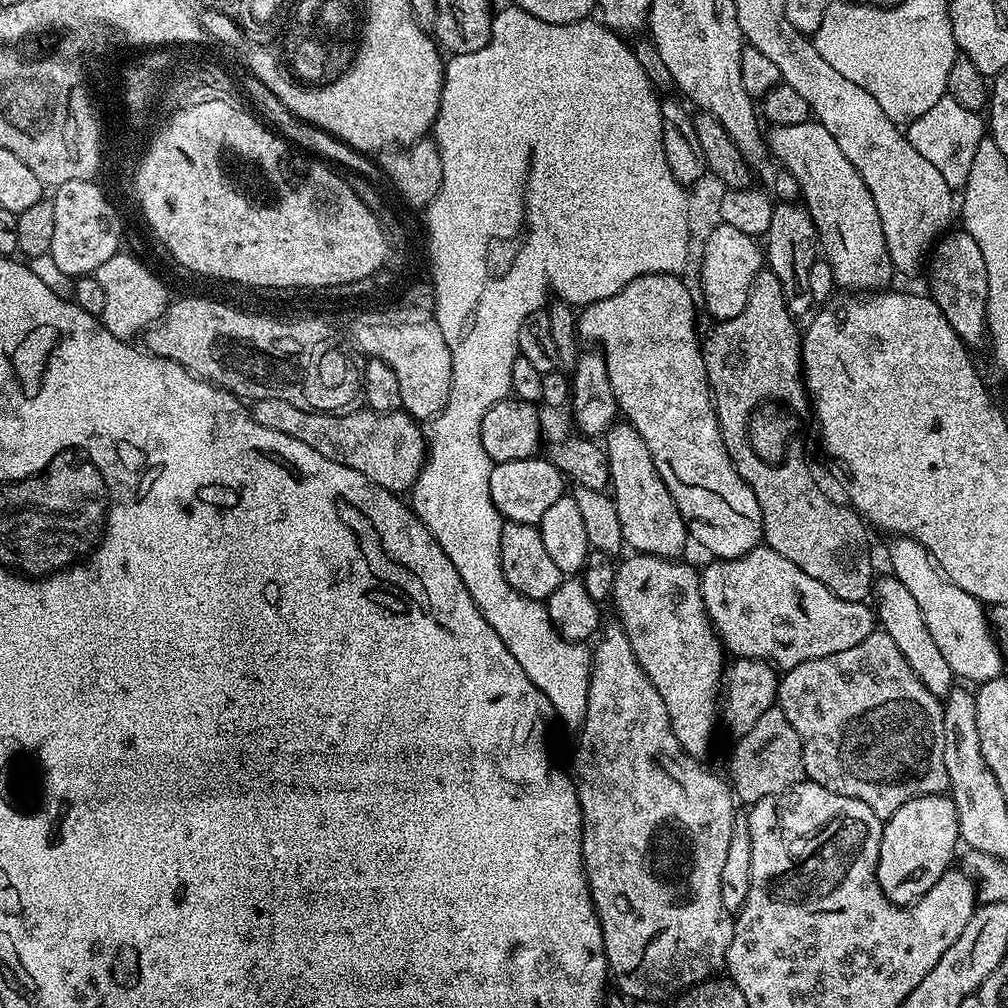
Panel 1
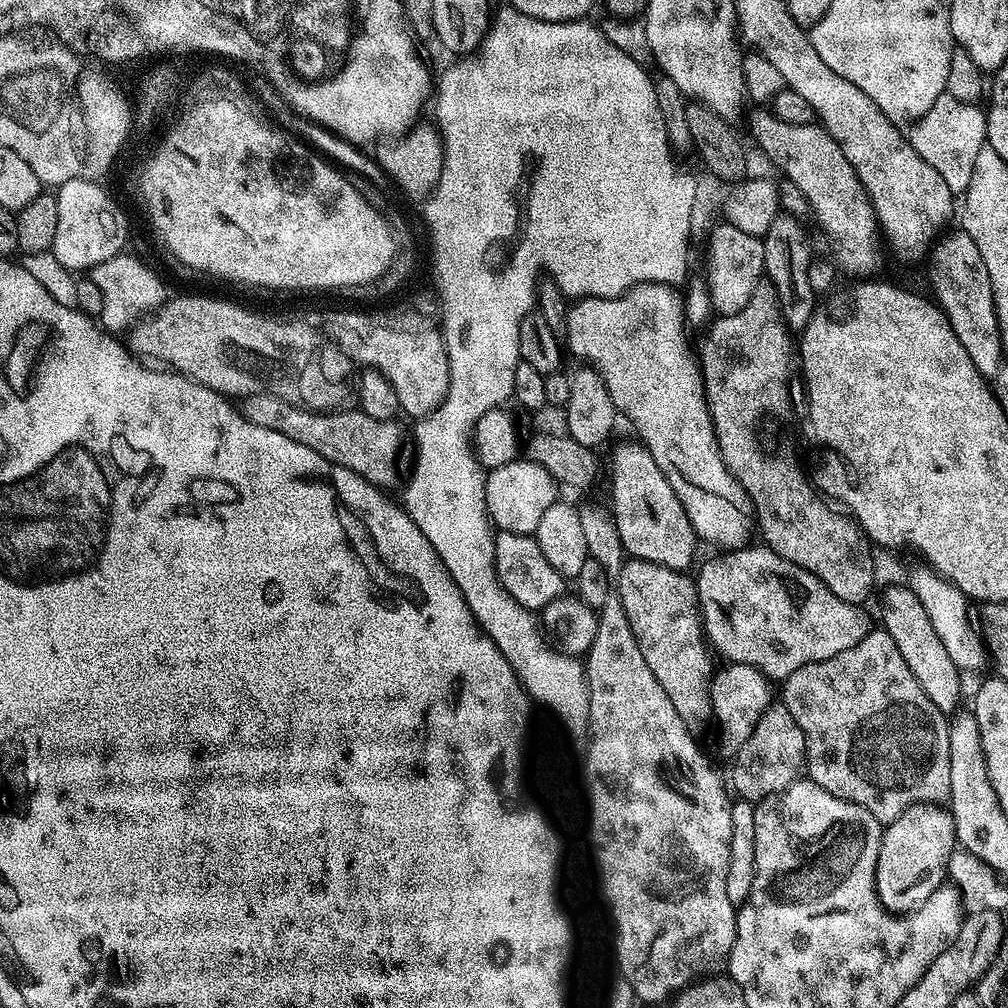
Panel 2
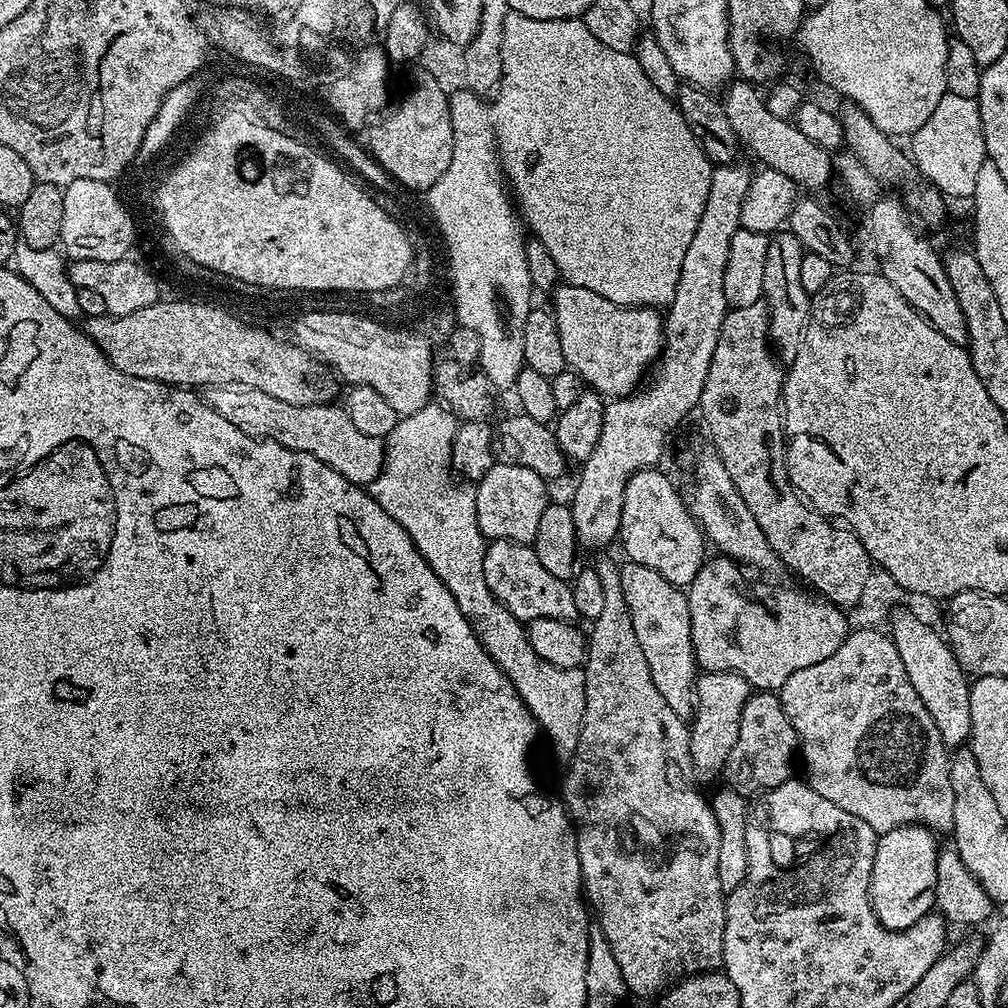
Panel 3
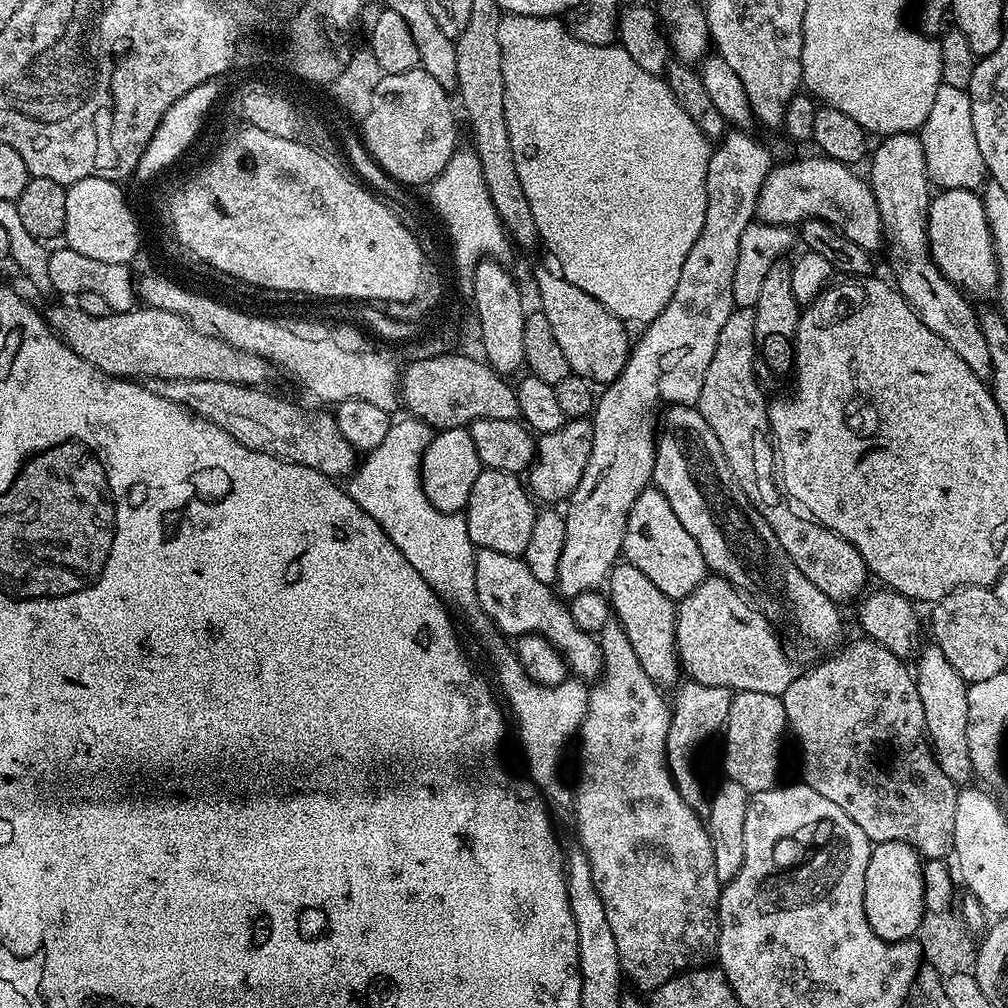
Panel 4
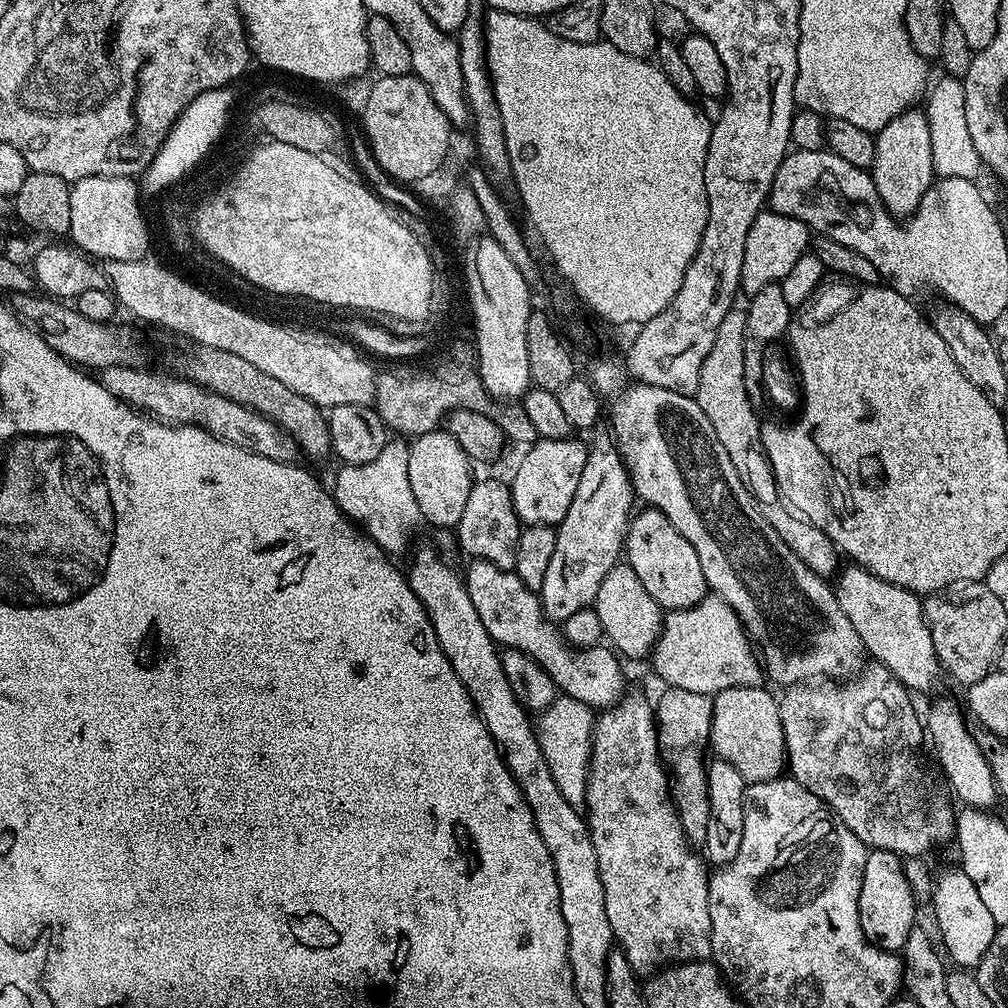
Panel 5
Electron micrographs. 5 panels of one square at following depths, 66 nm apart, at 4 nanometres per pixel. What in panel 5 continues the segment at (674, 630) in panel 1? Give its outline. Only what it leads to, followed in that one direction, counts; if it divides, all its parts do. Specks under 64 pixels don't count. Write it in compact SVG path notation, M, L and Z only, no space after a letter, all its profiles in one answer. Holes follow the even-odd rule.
M627 562L614 565L610 574L602 578L594 607L602 622L607 643L621 657L629 656L632 660L640 660L644 656L645 659L656 647L662 627L662 609L658 602L654 602L654 598L650 598L646 586L638 582L638 574L634 574Z

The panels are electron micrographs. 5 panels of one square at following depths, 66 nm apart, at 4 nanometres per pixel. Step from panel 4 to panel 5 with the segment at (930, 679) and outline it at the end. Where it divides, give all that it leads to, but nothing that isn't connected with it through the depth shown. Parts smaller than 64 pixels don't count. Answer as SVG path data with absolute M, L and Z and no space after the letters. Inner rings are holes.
M952 700L934 701L928 716L926 712L926 736L930 741L930 748L932 744L933 750L936 751L936 760L940 763L941 768L939 771L942 776L942 771L944 771L943 779L946 781L951 795L959 803L961 800L961 805L969 808L992 810L995 809L995 804L998 804L996 783L990 766L978 746L976 736L968 733L969 721L966 719L965 709L961 705L960 708Z

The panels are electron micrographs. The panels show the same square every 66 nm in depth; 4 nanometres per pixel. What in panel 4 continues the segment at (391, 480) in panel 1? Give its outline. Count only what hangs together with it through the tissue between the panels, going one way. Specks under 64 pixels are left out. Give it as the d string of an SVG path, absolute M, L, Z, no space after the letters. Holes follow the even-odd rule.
M154 380L150 387L162 398L170 402L178 402L186 406L194 414L214 422L222 430L234 437L239 444L247 448L253 448L255 452L265 452L271 456L278 456L282 460L290 460L294 464L310 466L322 474L333 478L351 477L358 467L357 449L342 438L342 430L338 428L338 422L331 411L307 412L288 400L282 400L278 396L270 396L263 387L235 384L234 382L222 382L221 380Z

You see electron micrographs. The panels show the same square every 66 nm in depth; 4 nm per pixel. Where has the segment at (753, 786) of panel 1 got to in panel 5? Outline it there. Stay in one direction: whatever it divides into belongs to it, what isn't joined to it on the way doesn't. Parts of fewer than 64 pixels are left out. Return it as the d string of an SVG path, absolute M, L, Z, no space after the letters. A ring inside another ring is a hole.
M764 686L727 688L716 693L712 701L712 729L708 735L711 751L716 751L715 755L719 759L730 762L730 766L734 766L734 770L744 779L745 785L779 780L783 773L780 771L785 771L786 768L780 702L775 695L772 697L766 689L767 687Z

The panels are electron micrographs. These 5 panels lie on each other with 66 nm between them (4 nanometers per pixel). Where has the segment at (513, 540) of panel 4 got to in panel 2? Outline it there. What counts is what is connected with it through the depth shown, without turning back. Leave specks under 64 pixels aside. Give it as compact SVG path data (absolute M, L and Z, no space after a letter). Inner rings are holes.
M517 458L506 462L506 466L491 469L484 477L484 489L488 519L499 531L523 536L536 533L542 514L546 514L546 510L558 500L555 478L541 464L527 458Z

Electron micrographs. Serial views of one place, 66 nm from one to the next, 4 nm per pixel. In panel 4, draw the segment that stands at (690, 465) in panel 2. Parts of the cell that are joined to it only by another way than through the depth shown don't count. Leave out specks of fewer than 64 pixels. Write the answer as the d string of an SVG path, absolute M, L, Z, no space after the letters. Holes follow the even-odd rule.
M544 268L536 272L536 292L540 295L539 311L546 314L550 327L554 329L554 338L559 348L566 353L566 362L570 362L575 375L607 386L624 373L630 353L625 321L606 310L606 306L602 306L602 302L596 298L590 298L586 290L578 290L578 286L574 286L574 282L565 276L551 276Z

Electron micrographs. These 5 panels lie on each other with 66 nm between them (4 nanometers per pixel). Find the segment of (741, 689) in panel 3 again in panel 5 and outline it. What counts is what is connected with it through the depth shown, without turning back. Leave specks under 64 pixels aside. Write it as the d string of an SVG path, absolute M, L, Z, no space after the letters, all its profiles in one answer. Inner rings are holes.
M665 687L664 693L654 704L656 713L656 737L660 747L660 759L666 762L670 773L672 805L684 828L689 845L703 845L706 838L706 822L710 822L710 798L705 761L700 761L704 748L709 747L708 735L712 729L713 697L694 694L694 690Z

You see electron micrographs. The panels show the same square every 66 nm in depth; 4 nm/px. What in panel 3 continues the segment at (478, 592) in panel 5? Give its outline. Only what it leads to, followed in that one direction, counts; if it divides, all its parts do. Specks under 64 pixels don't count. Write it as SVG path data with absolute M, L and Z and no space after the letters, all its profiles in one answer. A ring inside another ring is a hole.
M513 540L491 541L491 543L489 543L484 550L482 574L486 574L486 586L490 588L490 594L492 594L494 598L498 602L500 602L502 606L504 606L506 610L510 612L510 614L514 616L514 618L518 618L519 620L521 620L521 622L527 622L530 620L563 620L565 622L572 622L577 619L576 607L574 606L574 594L572 593L569 581L554 578L554 574L550 574L550 570L545 570L545 568L542 566L542 562L538 562L538 554L536 553L536 549L532 544L519 544L518 542L514 542Z

